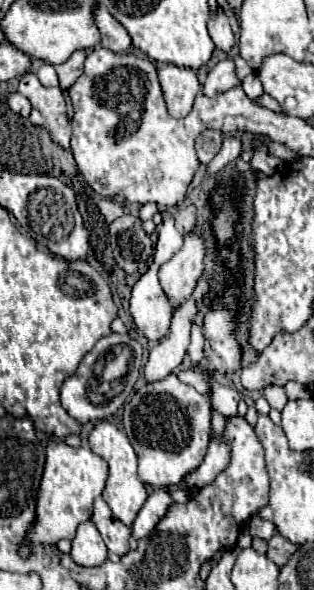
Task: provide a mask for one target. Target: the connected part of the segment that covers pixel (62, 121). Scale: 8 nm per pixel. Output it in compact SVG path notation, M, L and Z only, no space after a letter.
M32 73L22 75L18 93L22 93L32 103L32 107L42 113L52 139L64 149L70 149L70 121L66 117L66 103L60 87L44 87L38 81L38 75Z

